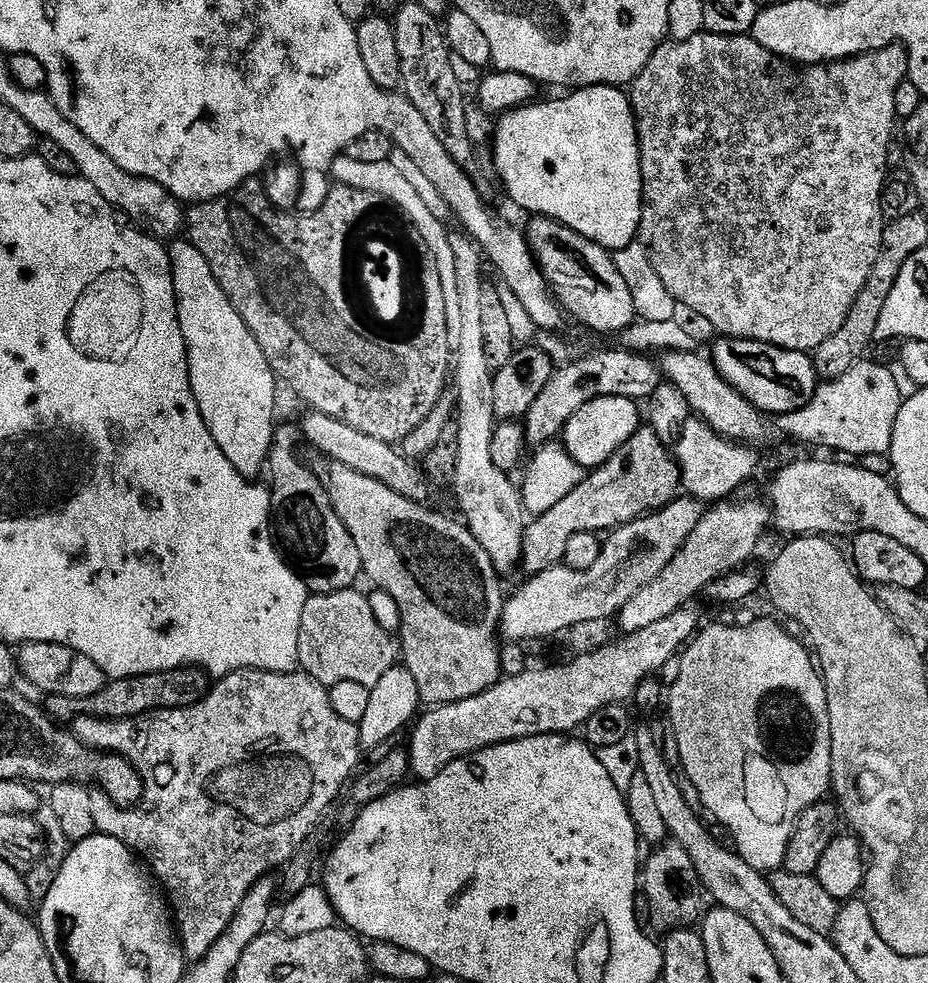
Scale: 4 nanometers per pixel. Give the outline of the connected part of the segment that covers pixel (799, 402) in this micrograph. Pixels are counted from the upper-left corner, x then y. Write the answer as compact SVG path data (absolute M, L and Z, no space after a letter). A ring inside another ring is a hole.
M720 338L717 341L710 351L712 363L722 378L761 413L773 412L773 417L779 418L787 412L802 410L815 398L818 387L816 361L809 353L786 350L757 340Z

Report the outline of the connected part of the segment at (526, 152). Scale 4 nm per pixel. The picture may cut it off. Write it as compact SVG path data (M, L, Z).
M596 84L592 88L577 88L569 91L561 100L548 100L545 104L533 102L524 107L505 112L499 117L500 125L496 128L496 170L500 180L508 191L508 196L524 212L533 212L531 215L546 220L556 220L570 230L574 230L582 238L594 242L598 246L607 248L616 253L626 246L637 243L640 234L640 219L644 209L644 183L640 169L640 135L636 132L636 116L632 113L632 101L627 91L610 84Z

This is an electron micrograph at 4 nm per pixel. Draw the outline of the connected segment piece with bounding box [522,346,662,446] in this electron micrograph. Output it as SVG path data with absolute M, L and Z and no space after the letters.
M623 346L584 356L581 360L572 358L553 371L550 382L534 398L528 415L523 417L524 438L529 445L543 446L555 441L568 425L568 419L582 406L598 398L630 398L644 402L658 390L662 383L662 369L651 355L629 351Z

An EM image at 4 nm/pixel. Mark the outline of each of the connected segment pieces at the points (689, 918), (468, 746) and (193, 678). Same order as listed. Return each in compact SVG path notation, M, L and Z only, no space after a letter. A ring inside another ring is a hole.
M665 842L651 849L652 857L642 864L642 890L650 900L653 929L661 934L673 930L688 930L703 921L710 908L710 897L704 888L694 862L680 844Z
M692 606L680 608L676 613L663 618L654 626L648 626L636 633L629 633L617 644L604 644L569 664L552 664L549 668L536 668L529 666L525 672L517 676L504 676L490 690L478 694L474 698L466 698L462 702L441 704L425 711L415 721L412 732L412 745L407 745L410 772L417 781L423 782L434 778L450 762L470 756L473 752L480 752L495 744L514 742L522 738L535 736L555 736L557 734L572 734L583 729L584 724L598 710L611 704L624 704L631 701L636 695L638 686L642 681L655 677L659 668L664 668L668 663L675 661L681 655L682 649L696 635L702 621L696 617Z
M176 668L172 672L142 674L121 680L109 679L108 685L90 698L75 700L65 696L50 696L46 700L46 711L57 722L71 722L78 716L97 716L111 721L136 720L148 712L189 708L191 704L204 699L209 691L210 677L207 672L198 668Z

